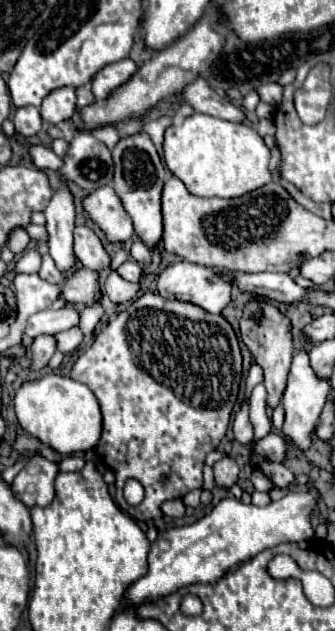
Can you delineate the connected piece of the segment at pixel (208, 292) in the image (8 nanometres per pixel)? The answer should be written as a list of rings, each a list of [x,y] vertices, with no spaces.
[[[178,261],[168,265],[160,275],[158,275],[158,293],[166,299],[180,299],[180,301],[190,301],[206,309],[208,313],[222,313],[222,309],[230,303],[230,291],[232,285],[222,277],[220,271],[214,267],[204,267],[204,265],[194,265],[188,261]]]

